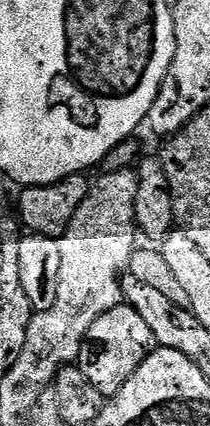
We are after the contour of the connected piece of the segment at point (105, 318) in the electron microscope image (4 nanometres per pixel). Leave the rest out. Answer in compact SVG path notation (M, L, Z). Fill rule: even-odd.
M120 305L109 309L109 313L101 313L101 317L97 317L93 325L89 325L89 333L83 338L77 365L85 373L85 377L89 377L89 381L93 381L97 389L101 389L104 397L110 397L123 388L125 381L129 381L133 373L137 373L152 350L151 330L149 325L145 325L141 313L137 313L137 309L132 307Z

